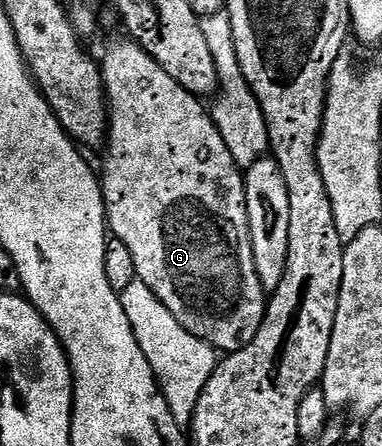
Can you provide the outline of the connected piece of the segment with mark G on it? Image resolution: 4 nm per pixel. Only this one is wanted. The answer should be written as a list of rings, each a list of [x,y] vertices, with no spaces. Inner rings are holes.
[[[122,39],[123,41],[115,41],[107,49],[107,54],[101,60],[101,72],[103,75],[103,90],[107,92],[107,116],[109,124],[107,127],[107,139],[105,142],[105,154],[107,158],[103,161],[103,173],[101,169],[101,184],[103,186],[103,206],[107,209],[107,223],[110,232],[113,234],[114,240],[125,243],[125,247],[129,247],[129,255],[133,255],[133,267],[138,280],[145,283],[145,287],[149,293],[157,295],[157,299],[161,299],[161,303],[165,303],[165,307],[169,307],[169,311],[173,315],[173,319],[177,319],[177,323],[181,323],[181,327],[185,327],[185,331],[189,331],[197,339],[201,339],[206,345],[210,345],[212,349],[220,354],[236,353],[239,349],[247,346],[257,335],[257,331],[263,322],[263,313],[267,309],[267,301],[261,287],[261,281],[257,279],[257,269],[253,263],[253,247],[251,246],[251,236],[249,235],[249,215],[247,214],[247,204],[245,203],[245,187],[243,186],[244,174],[241,172],[240,166],[235,164],[233,155],[229,151],[229,147],[225,143],[225,139],[219,134],[219,129],[215,126],[214,116],[209,112],[200,98],[194,97],[189,91],[185,91],[185,87],[181,87],[181,83],[177,83],[177,79],[172,79],[165,71],[161,71],[161,67],[156,63],[147,52],[142,49],[136,41],[130,39]]]

